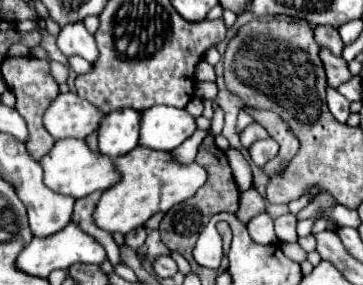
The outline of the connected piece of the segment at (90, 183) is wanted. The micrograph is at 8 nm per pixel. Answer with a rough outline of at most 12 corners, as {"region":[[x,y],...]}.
{"region":[[80,139],[40,159],[44,183],[74,199],[118,181],[112,159]]}

